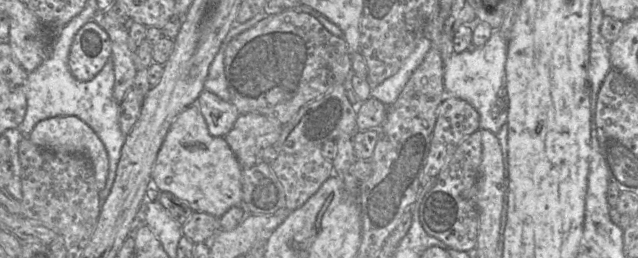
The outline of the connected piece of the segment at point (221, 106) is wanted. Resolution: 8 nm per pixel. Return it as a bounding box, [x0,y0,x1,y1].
[197,90,240,137]

